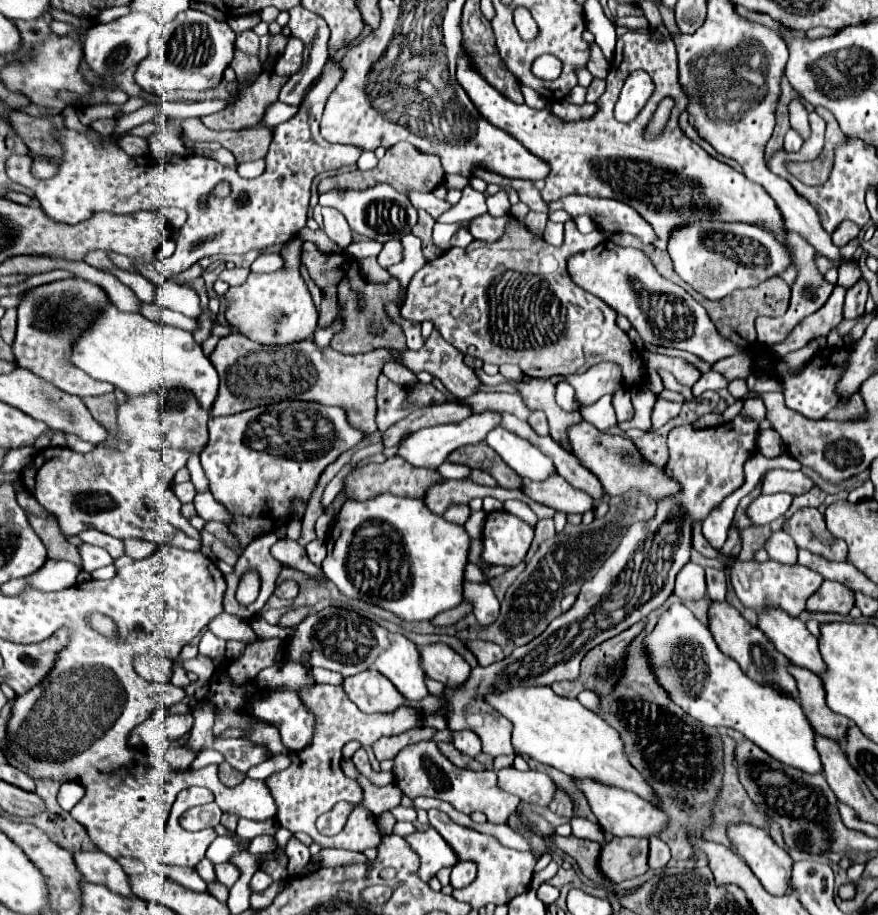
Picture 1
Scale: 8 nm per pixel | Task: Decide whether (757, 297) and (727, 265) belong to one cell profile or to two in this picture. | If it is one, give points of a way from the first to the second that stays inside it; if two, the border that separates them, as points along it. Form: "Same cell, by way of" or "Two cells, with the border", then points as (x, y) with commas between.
Two cells, with the border (685, 285), (691, 285), (707, 300), (717, 301), (722, 300), (725, 296), (729, 296), (735, 290), (756, 288), (767, 280), (780, 277)

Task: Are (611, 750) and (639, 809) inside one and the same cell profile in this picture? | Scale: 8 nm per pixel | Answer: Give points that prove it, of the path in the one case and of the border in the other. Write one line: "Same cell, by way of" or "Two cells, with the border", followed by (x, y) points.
Two cells, with the border (575, 779), (591, 779), (607, 786), (635, 792), (635, 794), (644, 798), (647, 802), (660, 807)

